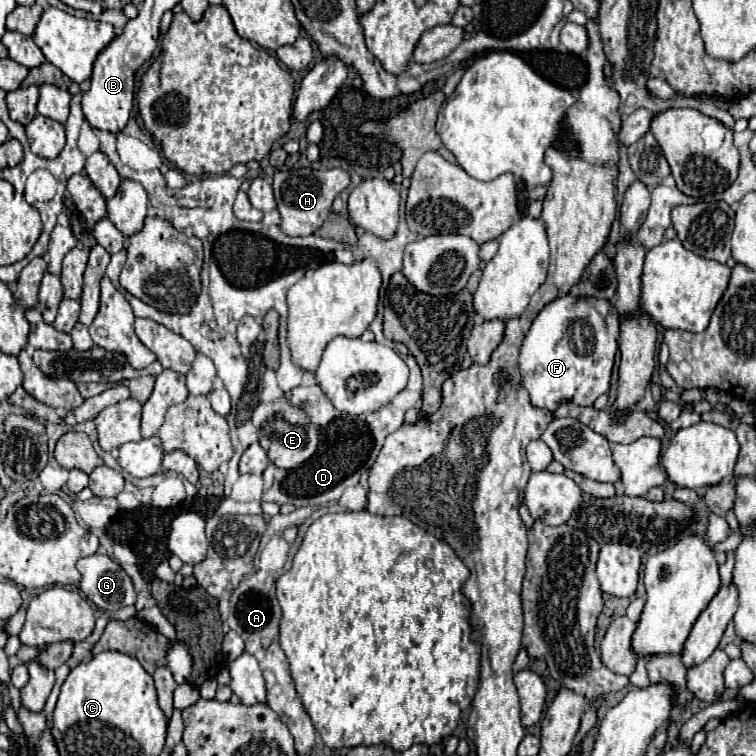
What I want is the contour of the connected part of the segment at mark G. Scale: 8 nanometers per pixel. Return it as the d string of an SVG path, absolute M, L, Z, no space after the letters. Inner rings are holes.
M104 553L82 557L76 563L82 579L80 591L102 611L118 611L126 605L134 605L136 593L126 571Z

